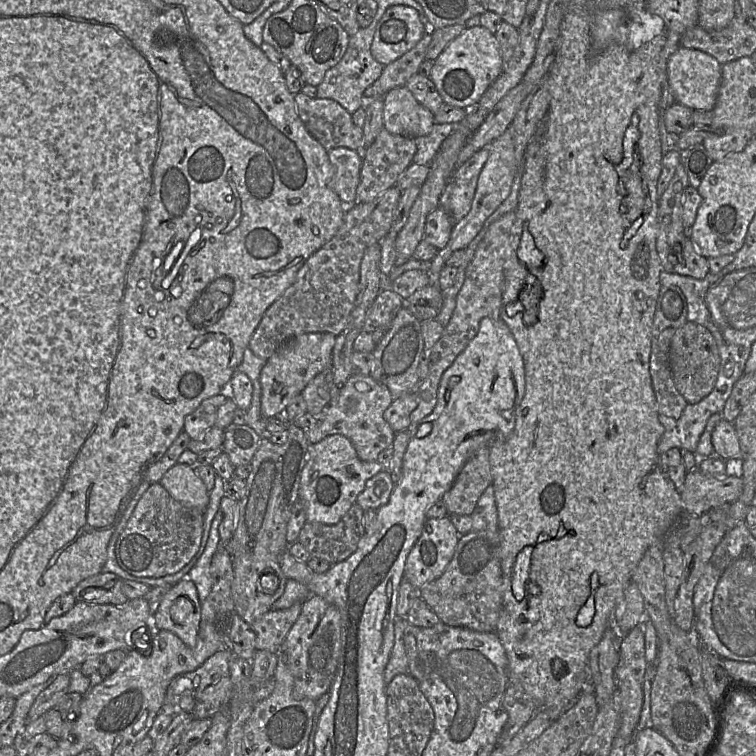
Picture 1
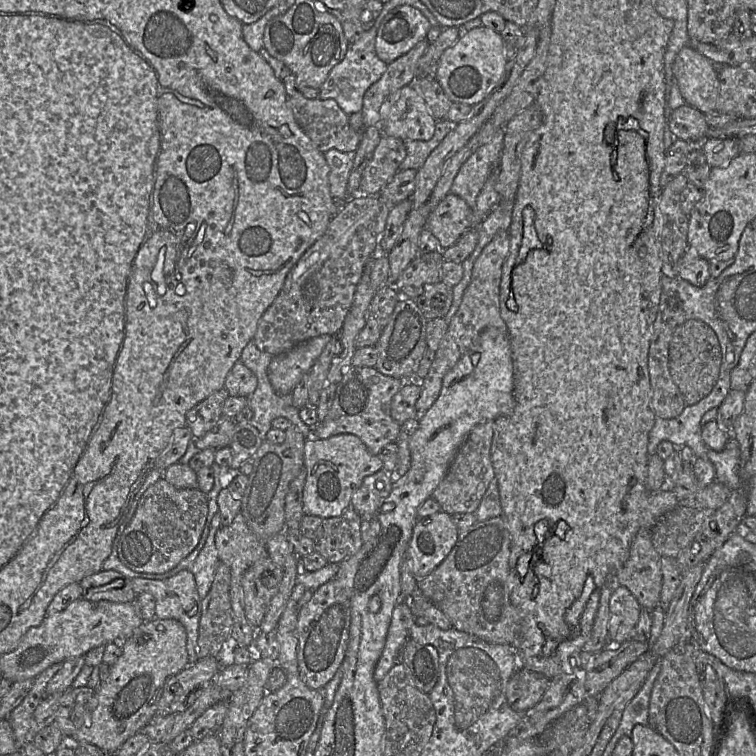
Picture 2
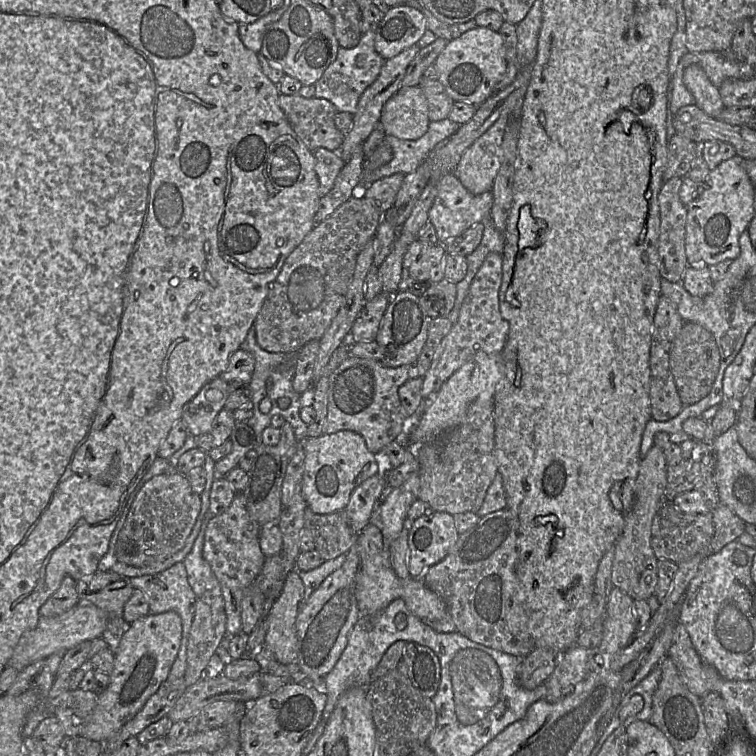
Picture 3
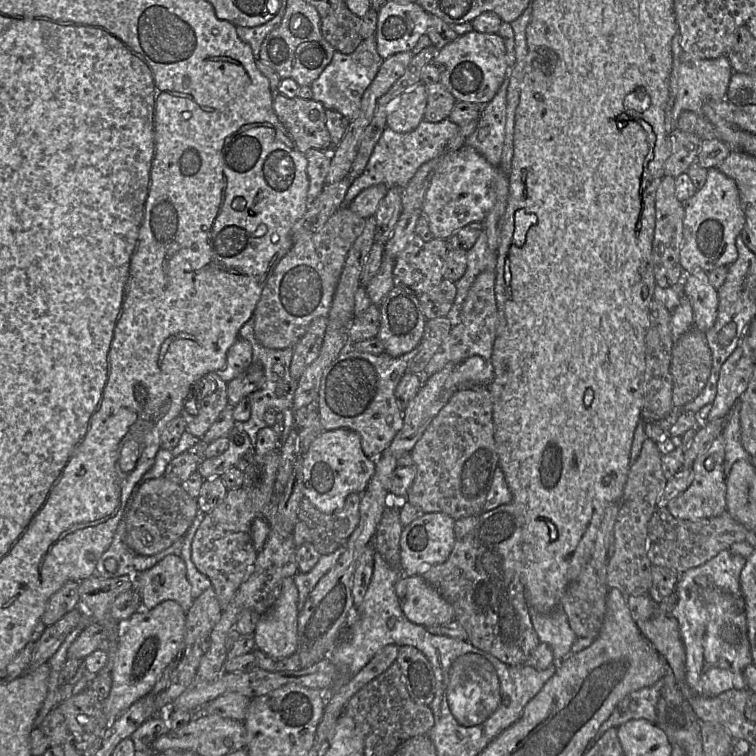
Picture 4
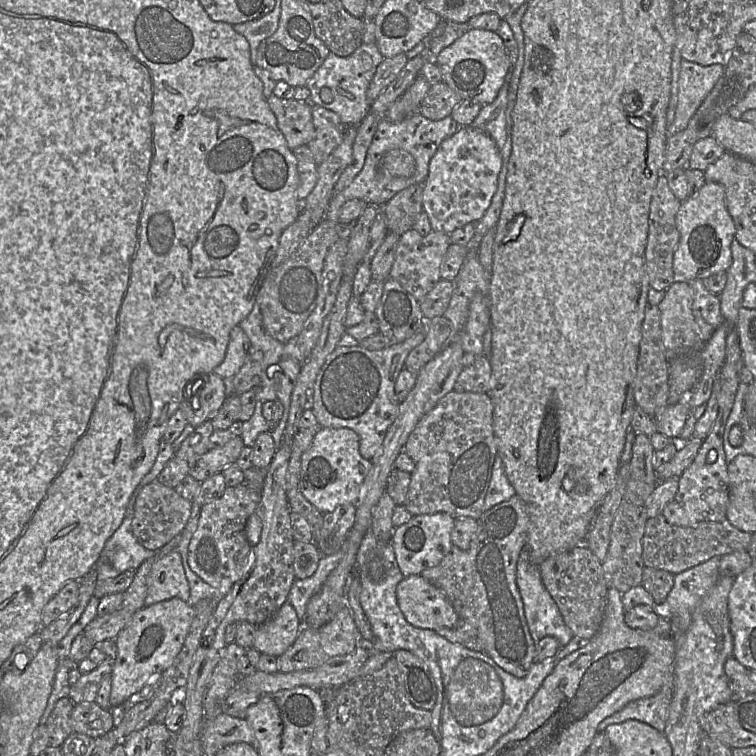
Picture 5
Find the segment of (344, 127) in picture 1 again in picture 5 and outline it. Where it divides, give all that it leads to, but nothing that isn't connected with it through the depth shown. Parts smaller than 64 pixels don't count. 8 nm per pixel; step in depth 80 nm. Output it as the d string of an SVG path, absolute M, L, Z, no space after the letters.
M271 95L266 100L291 150L306 146L315 138L316 130L310 102L284 99L275 95Z

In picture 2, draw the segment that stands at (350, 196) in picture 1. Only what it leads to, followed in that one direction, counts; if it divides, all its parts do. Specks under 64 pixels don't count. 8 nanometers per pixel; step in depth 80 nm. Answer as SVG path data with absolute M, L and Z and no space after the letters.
M330 149L324 152L329 166L330 193L338 202L348 200L347 183L353 168L353 153Z

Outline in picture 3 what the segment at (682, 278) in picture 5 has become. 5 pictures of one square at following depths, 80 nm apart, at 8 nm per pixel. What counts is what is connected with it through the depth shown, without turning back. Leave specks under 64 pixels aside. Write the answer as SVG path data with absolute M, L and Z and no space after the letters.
M735 155L711 170L706 181L706 188L687 206L685 252L690 265L711 266L724 260L735 260L739 256L739 238L748 228L755 214L755 187L743 167L743 161L744 158Z

